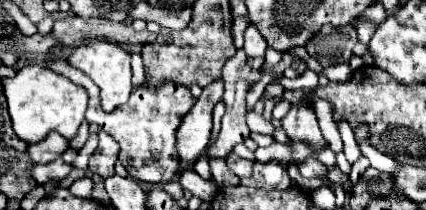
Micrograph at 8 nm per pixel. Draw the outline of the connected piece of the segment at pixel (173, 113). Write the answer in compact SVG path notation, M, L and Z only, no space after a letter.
M162 83L136 87L126 105L118 107L114 113L104 113L100 107L98 89L92 85L86 89L90 95L86 121L96 123L120 145L120 163L126 167L132 179L144 183L168 183L180 171L180 157L176 151L176 129L182 117L192 109L196 99L184 85Z

